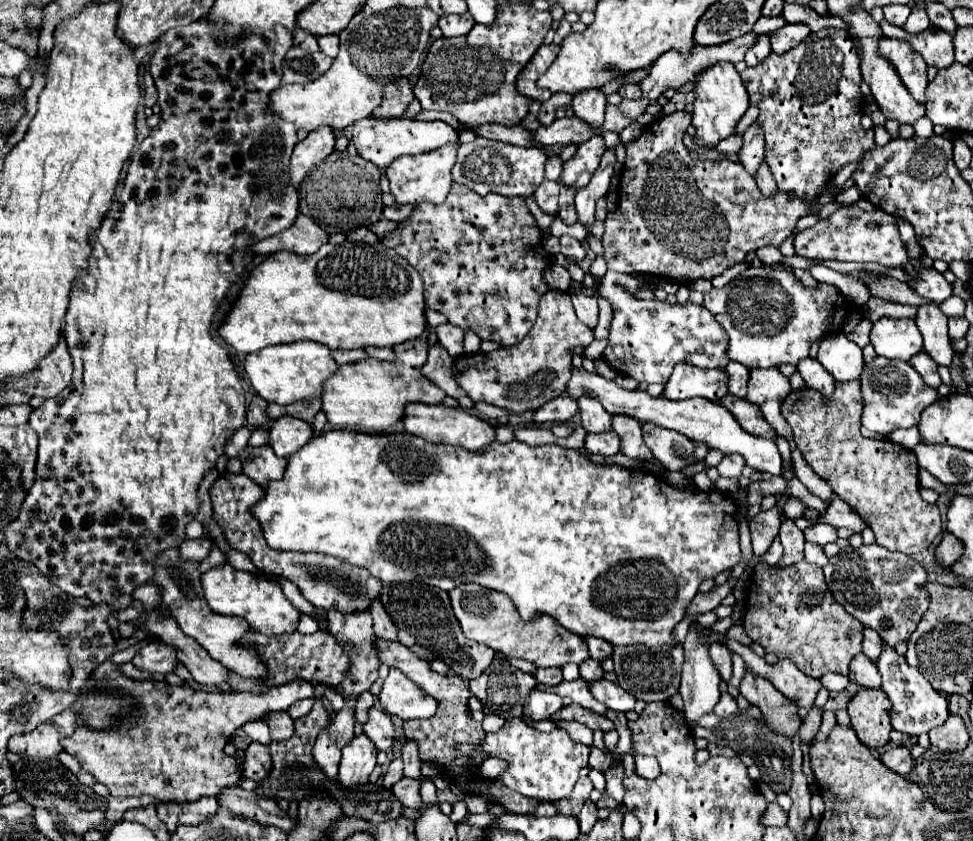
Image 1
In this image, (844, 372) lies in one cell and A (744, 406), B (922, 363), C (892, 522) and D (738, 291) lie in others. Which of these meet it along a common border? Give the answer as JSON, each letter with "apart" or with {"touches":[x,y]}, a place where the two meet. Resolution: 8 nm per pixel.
{"A":"apart","B":"apart","C":{"touches":[846,381]},"D":{"touches":[830,333]}}

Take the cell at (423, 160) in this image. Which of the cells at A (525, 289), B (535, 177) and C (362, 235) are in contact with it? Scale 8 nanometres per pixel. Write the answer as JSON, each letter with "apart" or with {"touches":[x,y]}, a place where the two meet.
{"A":{"touches":[435,202]},"B":{"touches":[455,164]},"C":"apart"}

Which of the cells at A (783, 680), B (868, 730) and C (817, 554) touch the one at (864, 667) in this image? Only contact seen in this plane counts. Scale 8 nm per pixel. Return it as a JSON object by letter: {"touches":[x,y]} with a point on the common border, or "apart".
{"A":"apart","B":{"touches":[870,688]},"C":"apart"}

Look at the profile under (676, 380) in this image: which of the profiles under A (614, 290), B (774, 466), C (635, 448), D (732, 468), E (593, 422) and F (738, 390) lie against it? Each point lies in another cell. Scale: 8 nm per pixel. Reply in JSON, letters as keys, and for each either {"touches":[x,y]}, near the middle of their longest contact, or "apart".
{"A":{"touches":[693,365]},"B":{"touches":[691,397]},"C":"apart","D":"apart","E":"apart","F":{"touches":[726,380]}}

